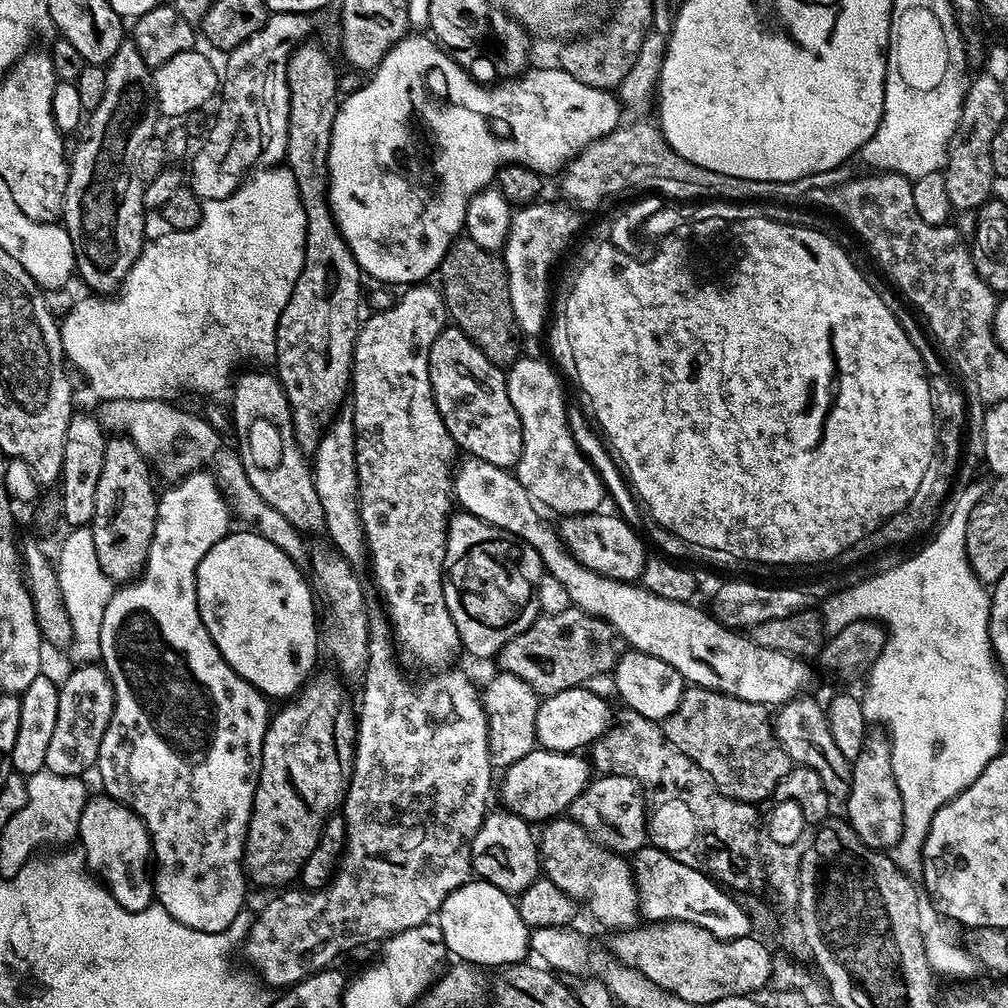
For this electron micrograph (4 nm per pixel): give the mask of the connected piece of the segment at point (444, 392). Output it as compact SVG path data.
M446 326L434 338L428 355L432 397L446 430L461 453L482 458L490 466L515 469L522 454L522 422L510 402L508 378L501 365L490 362L464 331Z

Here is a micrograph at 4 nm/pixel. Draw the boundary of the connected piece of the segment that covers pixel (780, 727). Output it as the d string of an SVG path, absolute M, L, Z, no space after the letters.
M801 694L794 700L787 700L774 712L776 737L786 750L793 765L814 770L822 778L822 786L833 801L847 801L848 791L852 789L852 761L838 750L834 738L830 735L830 722L823 703L811 700L811 695Z

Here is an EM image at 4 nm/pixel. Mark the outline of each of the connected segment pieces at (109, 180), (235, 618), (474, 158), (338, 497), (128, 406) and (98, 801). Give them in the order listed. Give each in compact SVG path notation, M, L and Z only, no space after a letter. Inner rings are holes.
M125 42L120 45L114 58L106 65L106 94L102 94L102 102L98 102L96 109L83 121L78 132L78 150L70 156L62 223L74 242L79 279L84 279L96 294L112 294L119 289L146 243L145 181L140 179L140 152L144 144L157 135L158 109L152 73L153 69L148 67L135 44Z
M229 531L198 562L198 614L222 658L243 680L265 697L291 698L314 672L316 648L318 652L317 601L305 573L286 553L260 532L246 531Z
M409 34L384 55L380 65L367 77L368 84L362 85L357 92L352 92L345 100L343 97L339 101L330 134L328 204L332 208L332 216L336 219L337 226L340 227L342 238L346 238L365 277L373 276L384 284L400 284L399 286L411 286L427 281L428 275L431 272L433 275L439 269L446 250L450 250L450 246L464 232L468 201L475 192L481 192L483 188L489 187L495 181L497 172L505 164L520 164L523 168L541 174L556 171L559 173L587 144L593 144L595 140L617 128L619 120L616 119L622 116L622 109L617 97L609 89L586 86L571 78L560 80L560 76L562 77L562 72L559 67L532 66L519 78L509 78L495 86L485 86L479 84L465 68L458 66L458 62L454 62L454 58L441 48L431 35Z
M345 406L340 413L332 419L332 425L324 431L314 453L312 477L314 478L314 490L318 490L318 502L322 502L322 514L324 515L323 531L328 532L331 547L335 548L348 563L360 566L360 563L369 559L368 540L364 537L364 527L360 517L360 483L358 482L358 458L356 457L356 431L352 421L352 409Z
M105 400L99 407L98 419L109 433L129 436L145 458L164 456L160 468L166 475L172 476L171 478L183 478L191 472L210 466L208 464L212 463L220 452L221 433L209 424L205 417L175 408L168 400Z
M106 794L89 797L82 810L77 832L85 860L99 874L105 887L123 909L137 912L149 907L155 899L155 863L152 840L136 812Z

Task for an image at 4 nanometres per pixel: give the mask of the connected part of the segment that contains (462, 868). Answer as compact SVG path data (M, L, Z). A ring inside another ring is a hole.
M376 614L369 615L368 617L368 665L366 666L366 670L364 671L362 677L362 685L364 684L364 693L360 696L360 704L358 700L358 719L356 721L356 756L352 760L352 777L350 778L350 782L348 783L348 790L344 794L344 803L342 805L342 815L344 817L344 825L346 826L346 834L344 835L344 850L345 853L340 858L340 866L336 870L335 876L332 877L331 882L329 884L325 884L323 888L314 888L311 890L299 890L300 892L288 892L292 890L284 890L279 894L273 895L276 896L272 901L269 902L268 905L265 906L264 909L259 913L258 911L255 913L252 927L248 929L247 937L242 945L243 951L248 951L248 956L252 959L252 964L257 968L255 971L258 973L259 979L263 981L265 985L269 989L277 990L276 988L280 988L279 990L287 990L292 987L292 985L296 984L299 980L305 980L307 976L313 976L316 972L322 972L325 968L335 965L337 963L336 959L339 958L340 952L348 952L351 948L356 948L359 944L364 944L367 940L377 940L377 942L383 942L388 939L388 937L393 936L394 934L398 934L402 930L410 930L414 926L418 926L419 924L429 923L437 915L440 907L442 906L443 900L446 898L448 894L450 894L454 890L458 890L460 886L464 883L468 882L470 877L473 875L472 871L472 843L474 842L474 838L478 834L478 830L482 826L482 822L484 821L485 816L488 815L490 811L490 805L488 805L488 799L493 799L494 796L494 776L492 780L492 772L494 773L494 765L492 763L492 759L490 758L490 750L488 749L488 716L484 713L484 705L482 703L481 697L478 695L478 688L475 688L472 685L472 680L467 676L464 672L459 672L459 667L452 666L447 670L440 670L435 673L436 676L433 680L428 680L425 684L420 684L415 688L414 685L411 684L410 681L407 680L406 677L400 673L400 668L396 665L396 652L392 649L392 644L394 645L394 636L390 631L390 621L387 615L380 614L380 616L376 616Z

